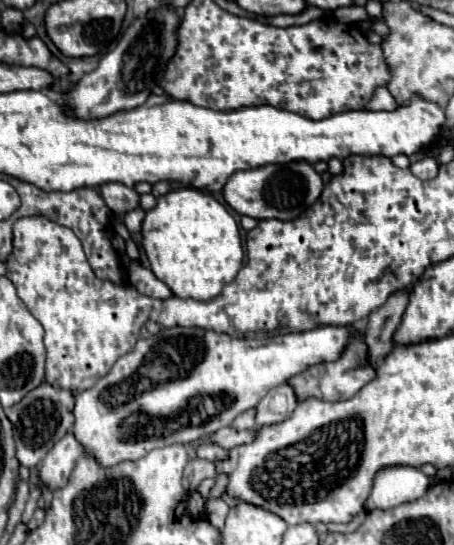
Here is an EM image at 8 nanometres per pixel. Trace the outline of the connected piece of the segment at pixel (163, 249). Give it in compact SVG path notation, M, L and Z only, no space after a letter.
M175 188L165 196L159 196L155 208L147 210L145 214L141 236L143 236L141 246L147 254L149 268L161 282L165 282L173 290L177 298L193 298L193 300L215 298L223 290L223 286L235 280L243 264L243 246L235 218L211 194L197 188Z

